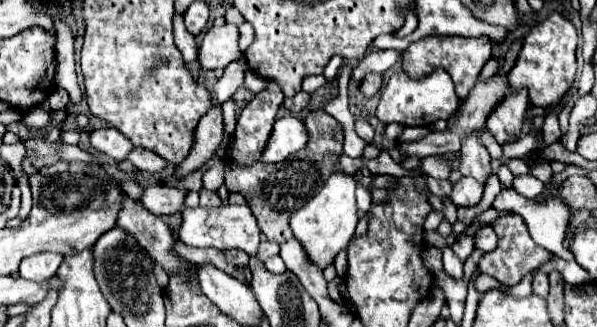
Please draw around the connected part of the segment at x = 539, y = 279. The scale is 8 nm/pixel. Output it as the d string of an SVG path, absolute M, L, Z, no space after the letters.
M538 272L532 280L532 288L534 288L534 294L546 298L548 296L548 274L544 272Z

